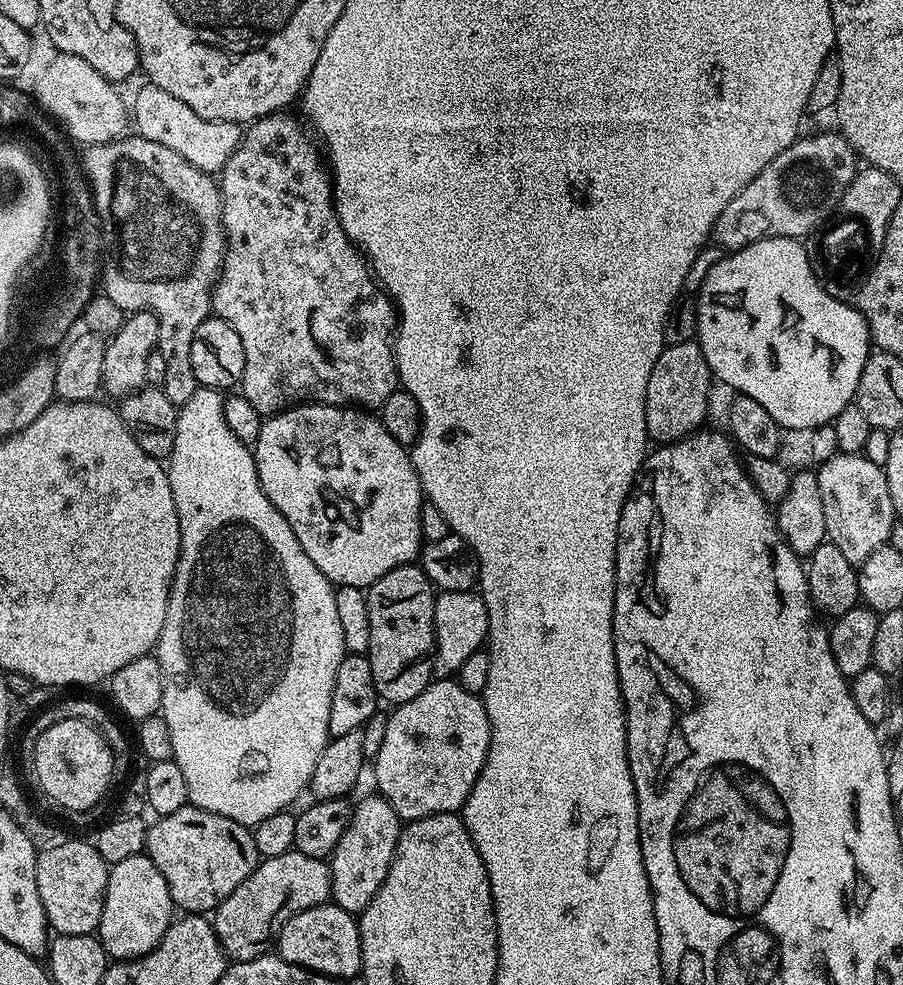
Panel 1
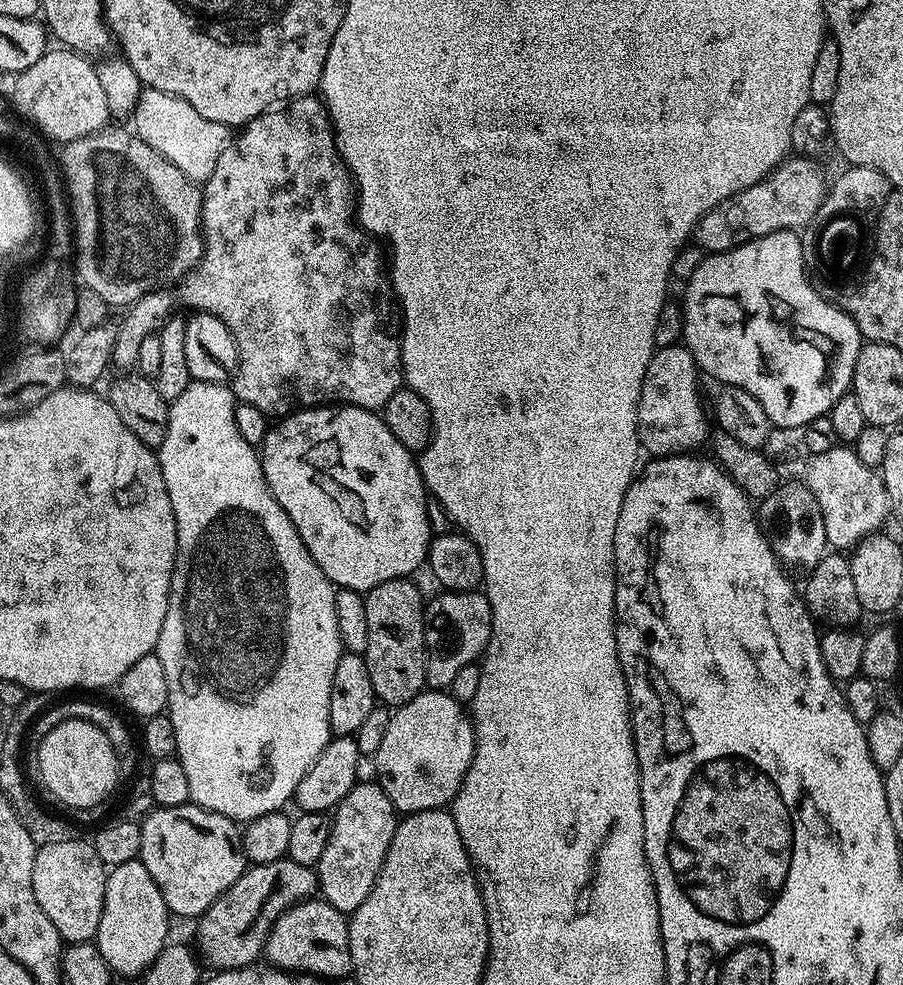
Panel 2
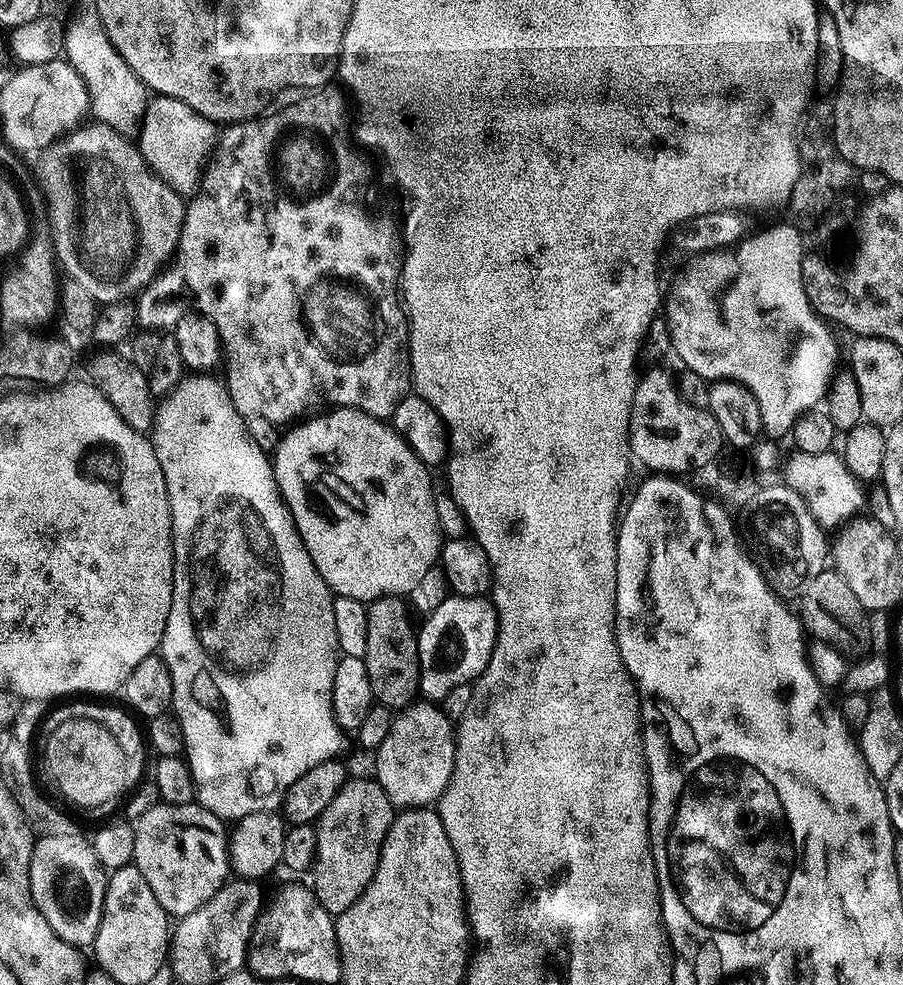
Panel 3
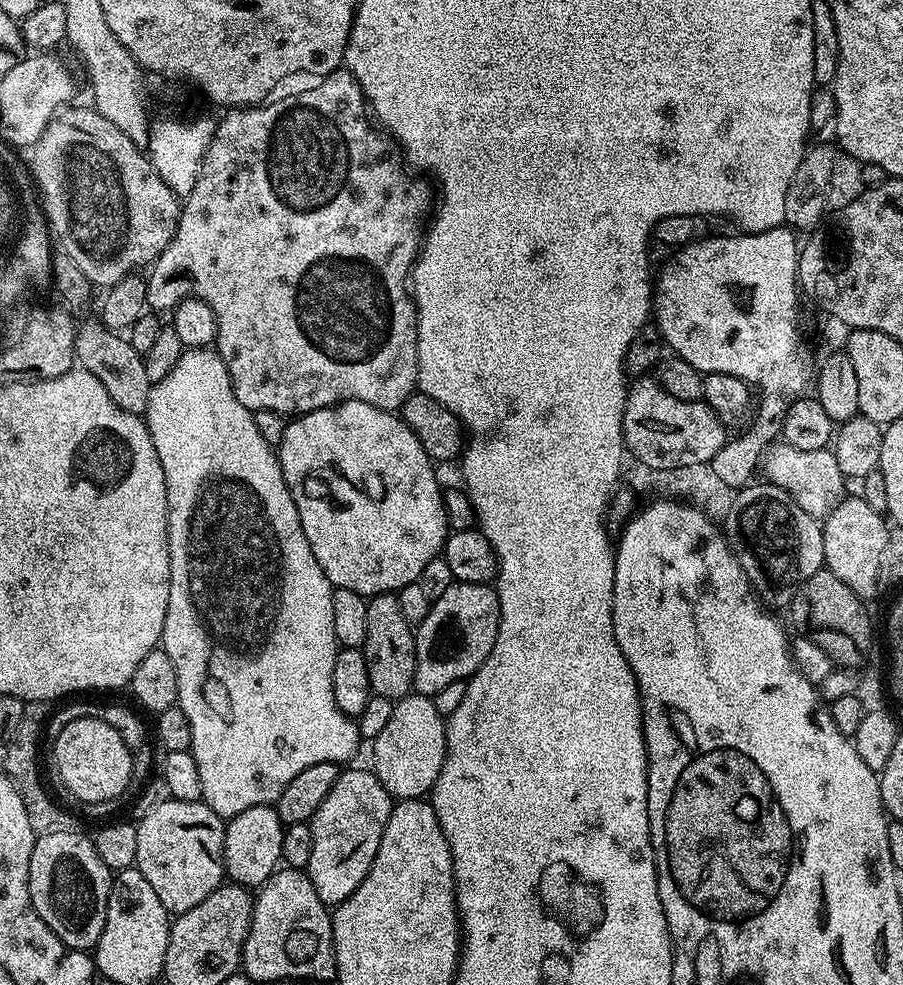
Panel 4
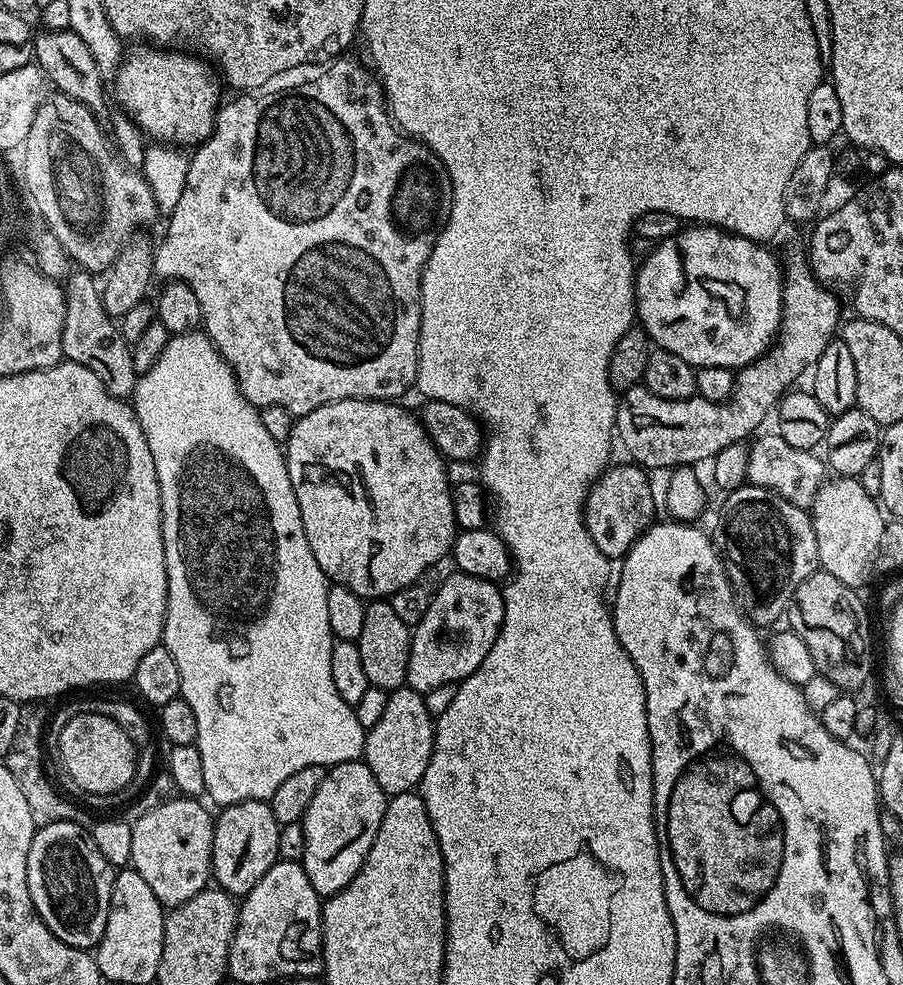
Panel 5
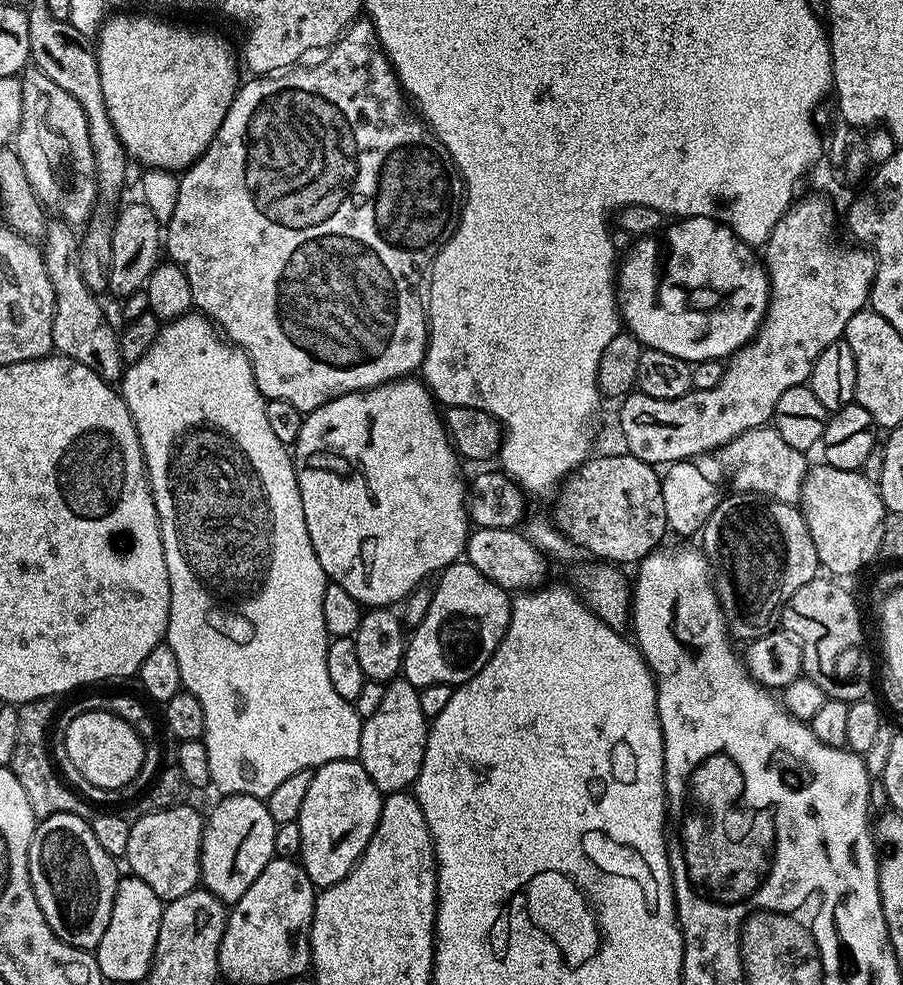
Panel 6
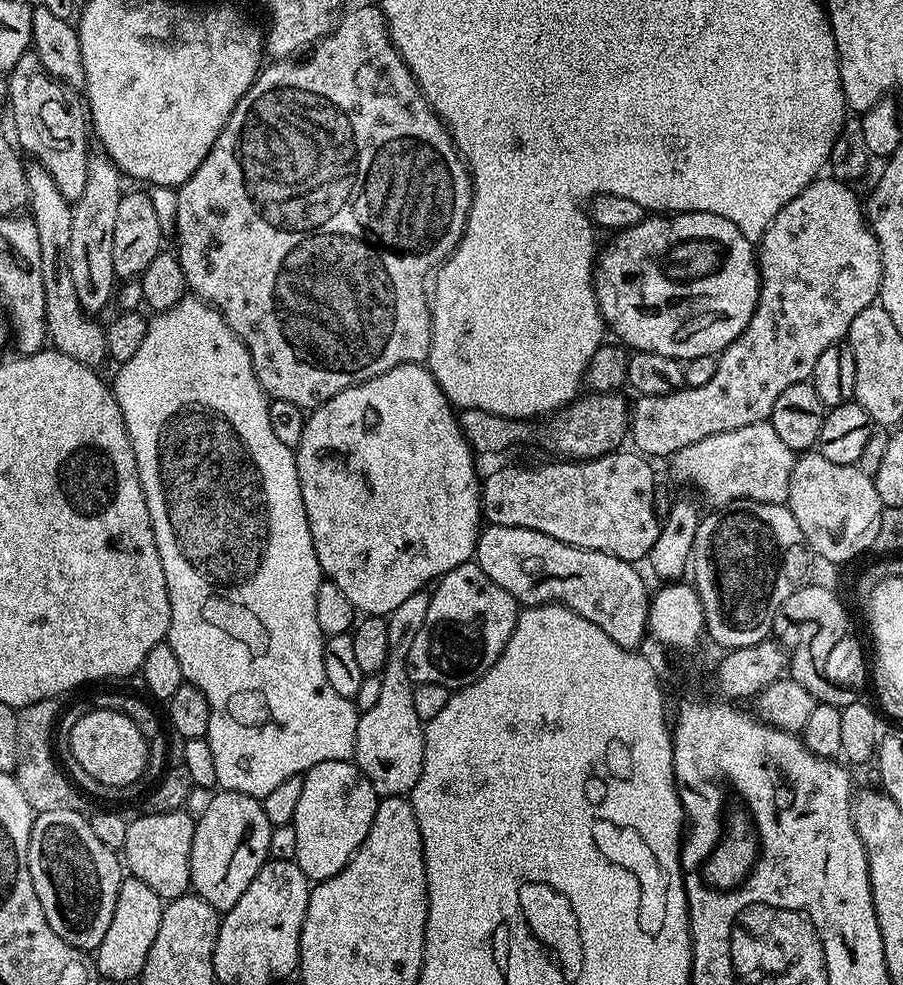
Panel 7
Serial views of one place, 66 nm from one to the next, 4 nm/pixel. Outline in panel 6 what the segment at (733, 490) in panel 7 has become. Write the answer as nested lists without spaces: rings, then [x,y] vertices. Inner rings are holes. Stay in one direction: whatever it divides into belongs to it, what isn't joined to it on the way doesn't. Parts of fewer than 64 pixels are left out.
[[[765,426],[746,430],[746,434],[734,438],[729,444],[719,449],[719,456],[720,464],[728,471],[728,476],[732,479],[733,486],[736,487],[733,489],[737,493],[755,492],[758,496],[767,496],[769,500],[799,505],[804,479],[810,467],[810,460],[807,460],[809,457],[805,453],[794,450],[794,446],[790,446],[790,442],[784,441],[782,434],[778,434],[775,427]]]

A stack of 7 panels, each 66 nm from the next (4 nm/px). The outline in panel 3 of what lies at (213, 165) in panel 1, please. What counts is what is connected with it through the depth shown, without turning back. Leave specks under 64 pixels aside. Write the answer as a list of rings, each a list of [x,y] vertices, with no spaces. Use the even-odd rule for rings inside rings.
[[[153,95],[148,101],[138,129],[138,147],[153,171],[157,171],[177,192],[195,193],[200,177],[216,147],[218,125],[198,114],[186,102],[169,96]]]

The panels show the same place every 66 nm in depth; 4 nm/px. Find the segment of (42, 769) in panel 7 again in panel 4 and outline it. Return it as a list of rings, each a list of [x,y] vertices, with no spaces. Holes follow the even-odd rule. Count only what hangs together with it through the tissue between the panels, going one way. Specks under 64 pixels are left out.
[[[29,700],[25,703],[16,731],[11,733],[10,739],[7,741],[7,743],[9,742],[8,753],[4,756],[4,768],[2,768],[3,775],[9,776],[12,779],[12,785],[18,790],[18,794],[26,806],[30,826],[37,836],[74,832],[78,828],[75,818],[62,805],[52,801],[51,794],[44,789],[44,784],[40,781],[40,768],[36,765],[36,743],[40,740],[40,728],[42,732],[42,725],[47,716],[44,708],[40,708],[40,700]]]

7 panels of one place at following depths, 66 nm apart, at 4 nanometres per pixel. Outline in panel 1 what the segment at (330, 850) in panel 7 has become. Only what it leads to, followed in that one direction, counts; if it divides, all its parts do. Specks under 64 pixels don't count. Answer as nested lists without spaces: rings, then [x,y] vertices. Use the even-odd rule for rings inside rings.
[[[379,794],[368,796],[360,805],[357,803],[353,807],[350,822],[330,857],[331,903],[353,914],[364,911],[370,898],[374,898],[374,894],[378,894],[378,890],[390,870],[401,827],[400,815],[392,809],[389,801]]]

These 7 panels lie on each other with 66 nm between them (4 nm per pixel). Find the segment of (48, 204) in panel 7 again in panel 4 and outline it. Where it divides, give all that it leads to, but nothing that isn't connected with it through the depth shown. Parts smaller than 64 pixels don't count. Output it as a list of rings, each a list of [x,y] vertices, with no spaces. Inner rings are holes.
[[[99,322],[84,324],[76,331],[76,360],[79,367],[85,368],[102,386],[106,386],[106,394],[122,410],[126,410],[134,416],[147,413],[148,395],[152,384],[146,378],[146,366],[141,353],[134,351],[131,343],[124,340],[123,335],[117,334],[113,329],[104,327]]]

